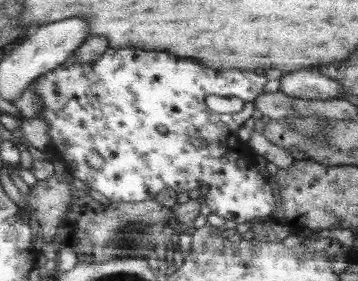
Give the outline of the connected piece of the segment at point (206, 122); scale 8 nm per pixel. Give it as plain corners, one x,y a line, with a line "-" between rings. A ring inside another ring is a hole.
114,47
109,48
108,51
102,53
95,63
90,65
84,62
79,62
76,58
69,56
64,64
59,65
52,72
45,73
44,76
38,77
33,81
34,93
40,97
40,101
44,104
44,109
38,113
37,117
47,121
49,125
48,135
50,136
50,143
46,150
53,152
53,159
59,164
59,168
66,170
76,179
83,181
87,187
98,193
102,193
109,200
116,203
124,203
125,201
144,201
154,199
163,189
173,189
174,191
192,191
201,186
209,187
205,195
205,203
210,208
210,213
219,215
224,219
230,219
238,223
246,223
246,221
261,220
271,215
274,209
274,195
272,195
272,187
268,185
266,179
252,179
252,177
260,177
260,171
256,169
255,153
247,143
238,143
238,137
230,137
238,133
238,125
244,125
252,115
257,115
256,106
257,99
263,93
262,88
267,83
268,78
264,74
258,75
254,71
242,71
242,69
226,69
213,68
212,66
205,66
201,63
194,63
190,58
176,57
168,51
144,51
144,49
136,49
136,47
-
209,95
216,95
220,97
238,97
244,101
244,107
241,111
235,113
216,113
207,107
205,100
-
98,153
104,159
104,166
100,169
92,168
86,159
93,154

